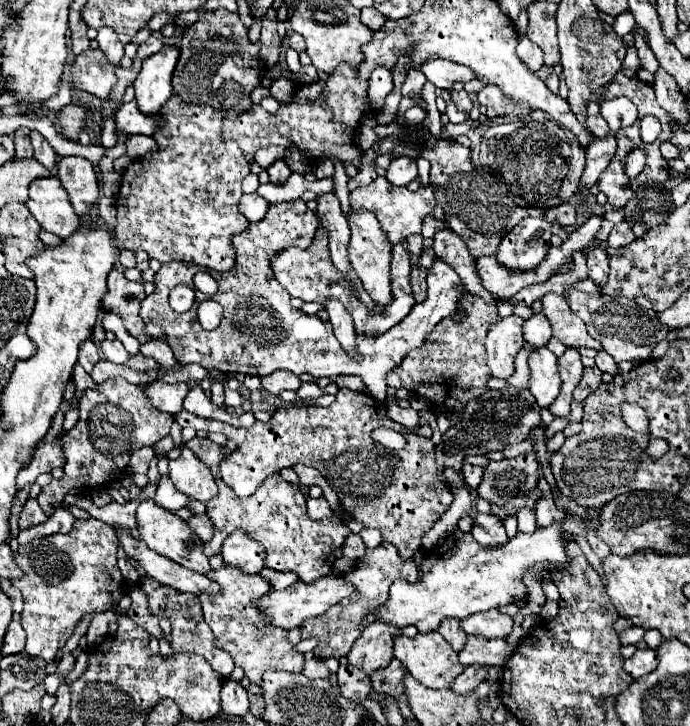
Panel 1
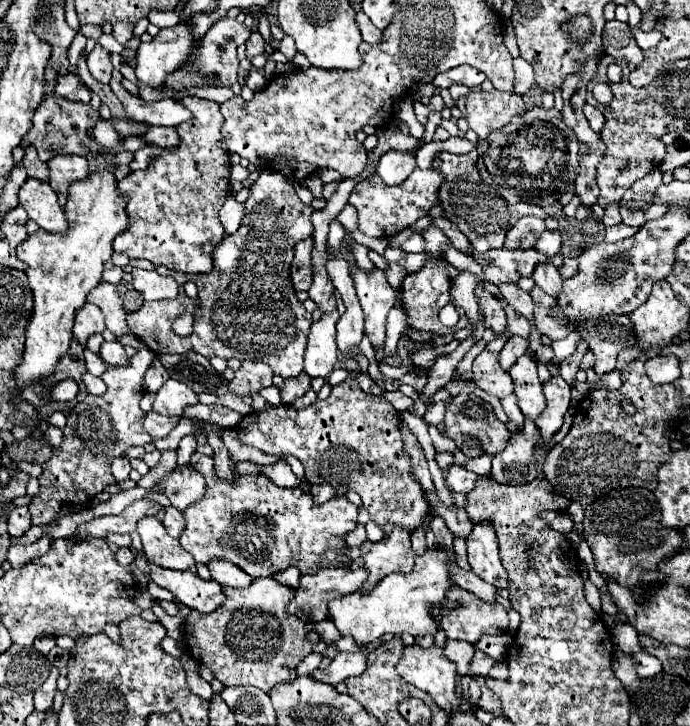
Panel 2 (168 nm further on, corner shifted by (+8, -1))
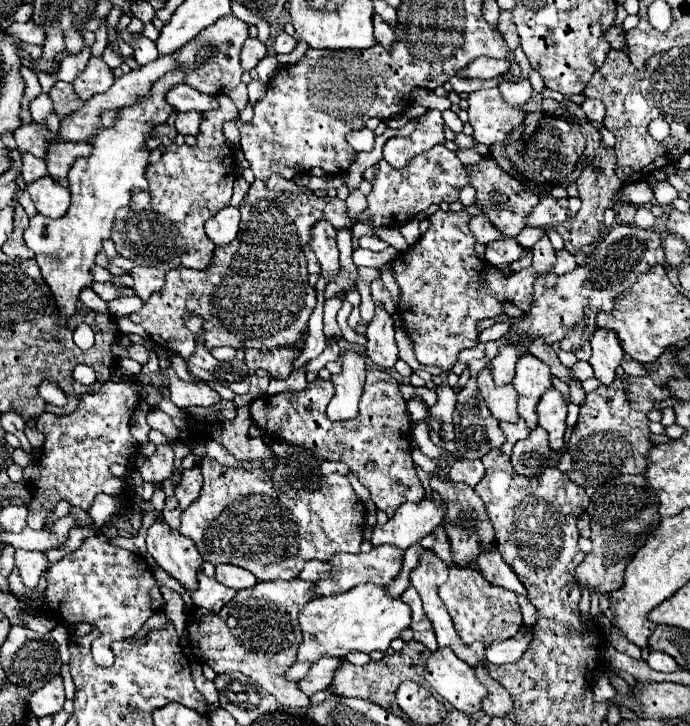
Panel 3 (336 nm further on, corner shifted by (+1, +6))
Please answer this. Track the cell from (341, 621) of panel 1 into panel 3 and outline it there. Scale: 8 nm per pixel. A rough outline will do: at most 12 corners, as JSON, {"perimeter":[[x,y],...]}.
{"perimeter":[[432,500],[402,504],[384,526],[372,546],[406,552],[440,524]]}

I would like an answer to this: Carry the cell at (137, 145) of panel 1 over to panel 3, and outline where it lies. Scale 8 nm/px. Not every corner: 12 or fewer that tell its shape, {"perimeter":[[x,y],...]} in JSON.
{"perimeter":[[178,112],[178,134],[198,134],[200,112]]}

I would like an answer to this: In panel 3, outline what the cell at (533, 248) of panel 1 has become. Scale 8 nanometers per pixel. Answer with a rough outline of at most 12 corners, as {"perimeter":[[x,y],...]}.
{"perimeter":[[542,198],[528,214],[528,228],[558,226],[568,212],[554,198]]}

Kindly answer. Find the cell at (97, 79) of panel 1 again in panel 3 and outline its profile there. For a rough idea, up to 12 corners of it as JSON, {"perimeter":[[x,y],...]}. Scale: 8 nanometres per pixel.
{"perimeter":[[58,80],[48,96],[60,118],[84,106],[70,82]]}

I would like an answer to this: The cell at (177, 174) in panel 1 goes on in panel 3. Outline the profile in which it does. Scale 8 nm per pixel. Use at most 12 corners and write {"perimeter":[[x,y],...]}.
{"perimeter":[[220,94],[196,146],[168,146],[112,240],[166,272],[204,270],[204,224],[236,180]]}

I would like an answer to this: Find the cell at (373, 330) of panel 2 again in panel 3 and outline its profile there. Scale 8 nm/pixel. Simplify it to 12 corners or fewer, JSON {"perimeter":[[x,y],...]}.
{"perimeter":[[382,304],[368,324],[366,356],[394,368],[394,322]]}

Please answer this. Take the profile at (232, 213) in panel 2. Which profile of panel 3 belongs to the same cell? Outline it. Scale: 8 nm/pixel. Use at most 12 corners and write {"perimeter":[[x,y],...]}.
{"perimeter":[[222,208],[206,224],[216,246],[240,230],[240,208]]}

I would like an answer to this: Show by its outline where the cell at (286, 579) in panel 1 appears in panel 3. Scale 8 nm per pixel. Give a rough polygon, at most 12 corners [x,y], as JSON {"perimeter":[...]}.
{"perimeter":[[308,560],[300,578],[316,582],[328,576],[328,562]]}

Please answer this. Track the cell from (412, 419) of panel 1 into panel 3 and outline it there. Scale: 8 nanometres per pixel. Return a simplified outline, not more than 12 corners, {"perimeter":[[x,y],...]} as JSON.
{"perimeter":[[412,444],[412,458],[446,502],[454,560],[468,566],[494,544],[492,524],[470,486],[438,478],[438,464]]}

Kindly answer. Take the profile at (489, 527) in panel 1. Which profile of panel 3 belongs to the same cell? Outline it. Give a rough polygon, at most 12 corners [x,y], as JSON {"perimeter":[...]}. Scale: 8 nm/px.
{"perimeter":[[496,544],[478,558],[478,568],[494,586],[526,594],[522,582]]}

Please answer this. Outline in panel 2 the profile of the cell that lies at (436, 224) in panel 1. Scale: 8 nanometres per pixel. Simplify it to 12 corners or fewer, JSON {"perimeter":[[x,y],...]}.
{"perimeter":[[435,219],[455,249],[469,253],[469,239],[447,219]]}

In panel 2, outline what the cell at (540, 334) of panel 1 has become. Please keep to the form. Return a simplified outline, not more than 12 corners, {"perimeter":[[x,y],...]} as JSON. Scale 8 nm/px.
{"perimeter":[[513,337],[499,353],[505,371],[527,353],[529,341]]}

